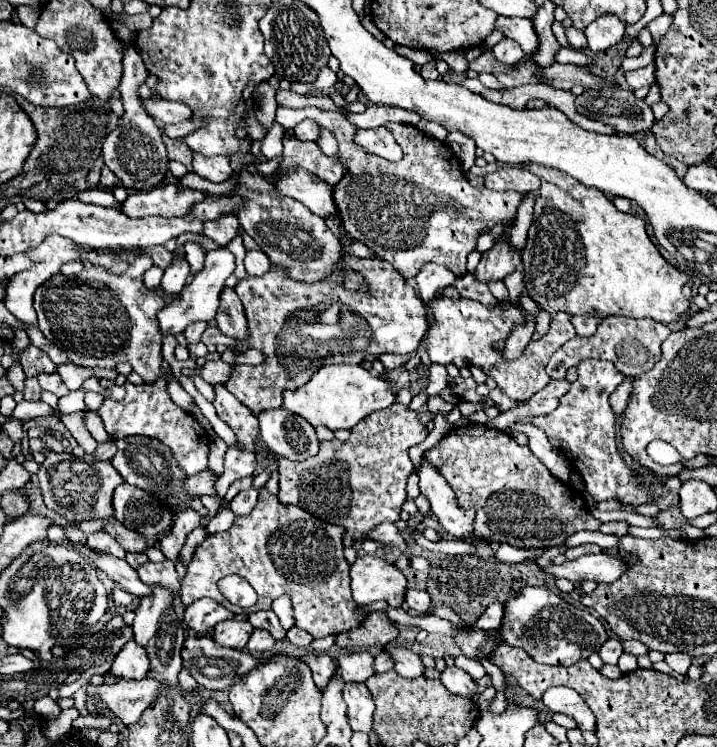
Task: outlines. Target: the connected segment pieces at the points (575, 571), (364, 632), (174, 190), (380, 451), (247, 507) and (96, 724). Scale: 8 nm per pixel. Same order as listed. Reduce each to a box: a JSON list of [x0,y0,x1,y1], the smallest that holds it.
[[546,551,640,583],[336,613,398,649],[122,183,204,217],[278,405,428,547],[230,485,260,515],[72,713,112,729]]

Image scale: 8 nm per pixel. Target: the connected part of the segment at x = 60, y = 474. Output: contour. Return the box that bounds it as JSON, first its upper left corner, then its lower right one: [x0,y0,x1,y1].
[36,455,124,521]

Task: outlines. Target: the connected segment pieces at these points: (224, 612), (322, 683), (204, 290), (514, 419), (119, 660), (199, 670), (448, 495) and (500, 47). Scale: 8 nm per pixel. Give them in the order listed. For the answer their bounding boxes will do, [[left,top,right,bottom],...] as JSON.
[[184,599,234,637],[302,653,336,689],[158,247,234,335],[486,379,570,431],[110,641,148,681],[182,637,262,691],[420,457,478,541],[492,39,524,65]]

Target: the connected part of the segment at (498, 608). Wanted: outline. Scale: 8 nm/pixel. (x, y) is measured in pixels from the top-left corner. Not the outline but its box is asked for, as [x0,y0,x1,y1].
[476,603,504,629]

